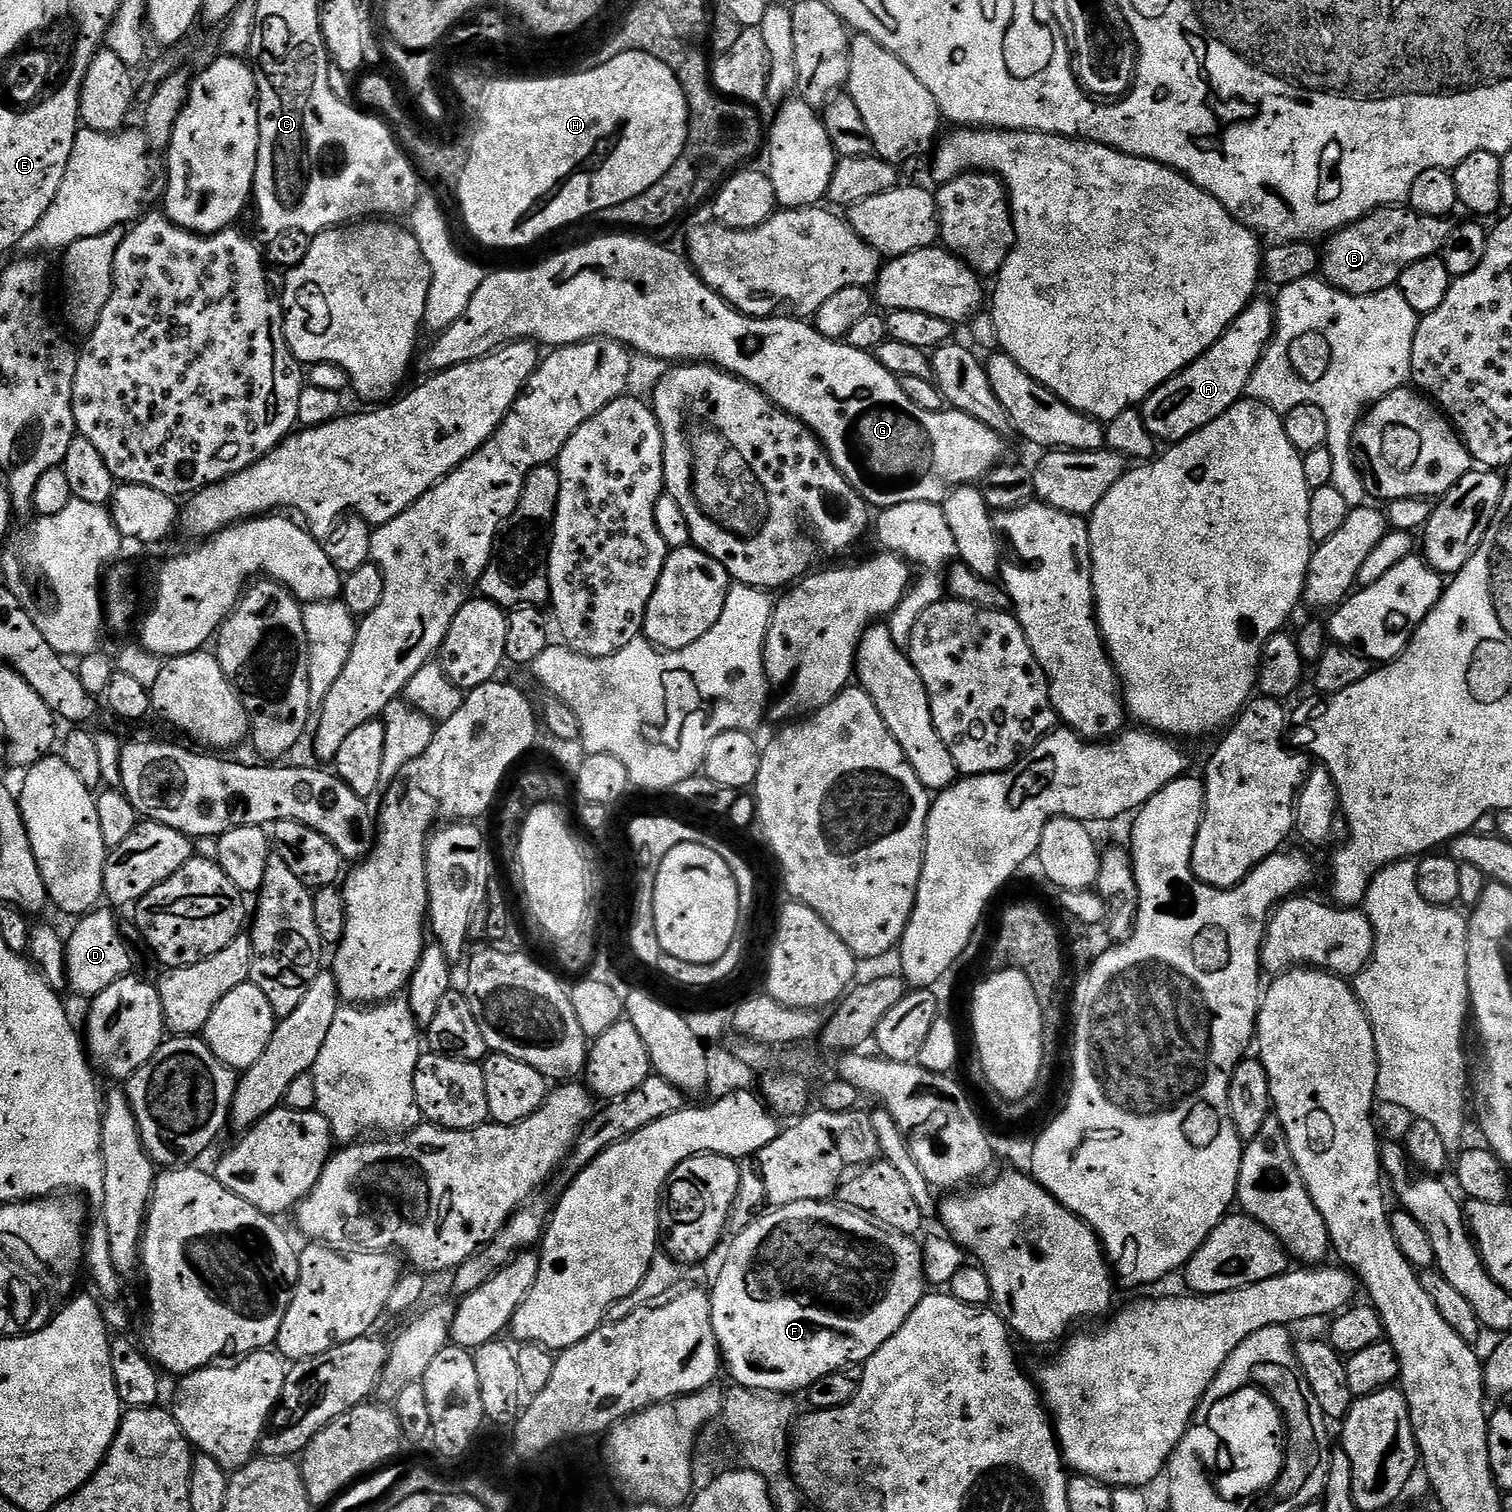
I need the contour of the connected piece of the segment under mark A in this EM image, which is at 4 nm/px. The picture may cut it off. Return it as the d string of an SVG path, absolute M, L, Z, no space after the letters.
M1253 298L1248 303L1246 310L1242 310L1242 314L1238 314L1238 318L1234 318L1232 325L1222 334L1222 338L1218 338L1218 342L1214 342L1214 346L1210 346L1210 350L1206 350L1206 354L1202 354L1193 364L1183 368L1178 375L1170 378L1162 386L1158 386L1158 390L1154 390L1148 395L1148 399L1142 405L1142 411L1146 430L1150 430L1150 434L1157 441L1168 440L1164 442L1174 445L1179 440L1190 438L1190 434L1210 426L1210 422L1214 422L1214 418L1229 412L1247 393L1250 378L1254 374L1258 362L1264 357L1264 352L1267 350L1269 342L1272 341L1274 331L1273 305L1269 301L1267 304L1266 301L1260 299Z

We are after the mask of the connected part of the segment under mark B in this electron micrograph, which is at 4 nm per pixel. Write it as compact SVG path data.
M1411 206L1376 208L1373 212L1366 213L1361 220L1339 228L1323 241L1320 272L1329 284L1351 296L1369 296L1387 288L1397 287L1404 271L1414 266L1414 262L1422 262L1426 258L1443 253L1446 238L1450 238L1453 227L1453 221L1447 216L1427 216L1415 212Z

